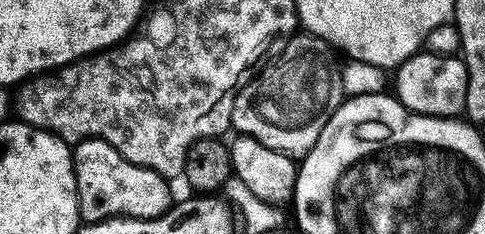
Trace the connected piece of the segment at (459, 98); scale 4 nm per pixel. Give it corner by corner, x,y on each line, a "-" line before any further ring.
426,51
414,53
394,70
393,93
410,113
458,118
467,108
467,68
462,56
442,57

